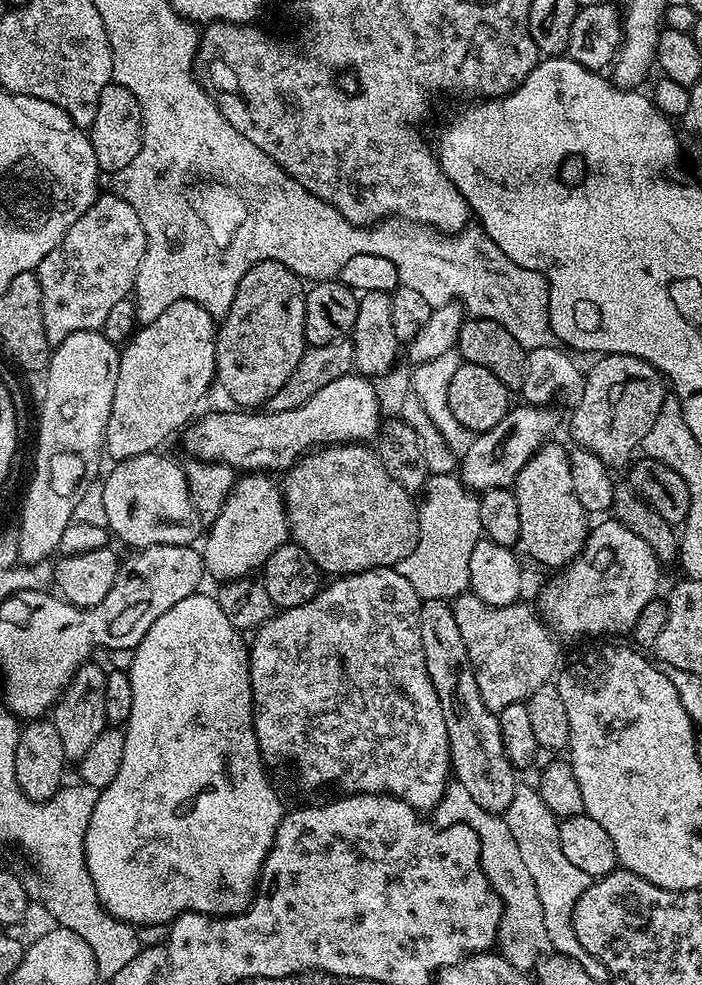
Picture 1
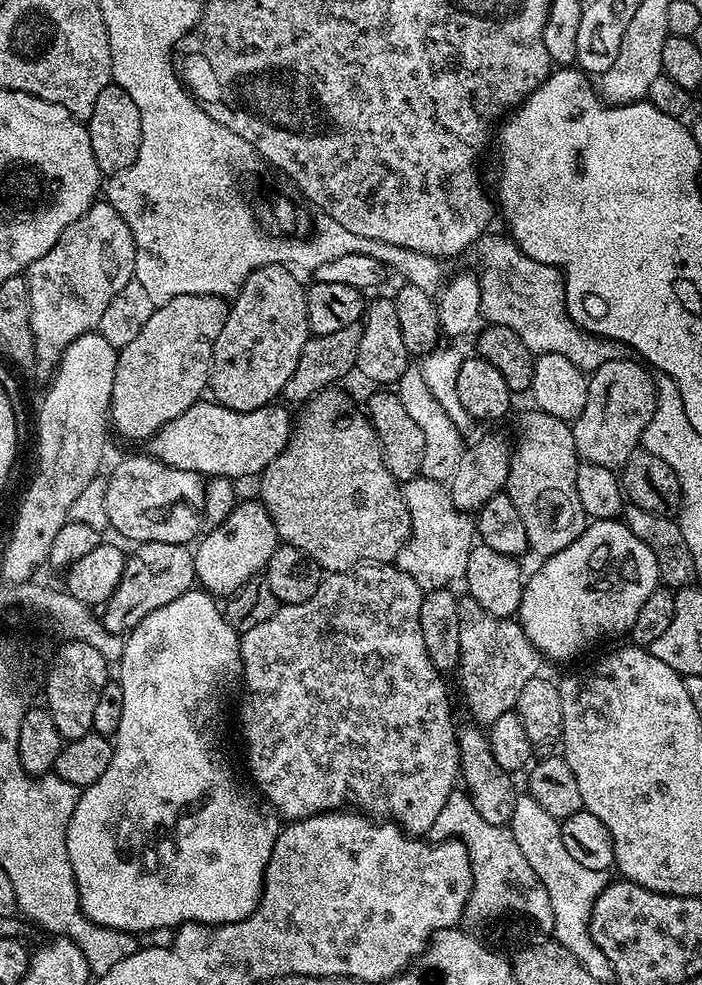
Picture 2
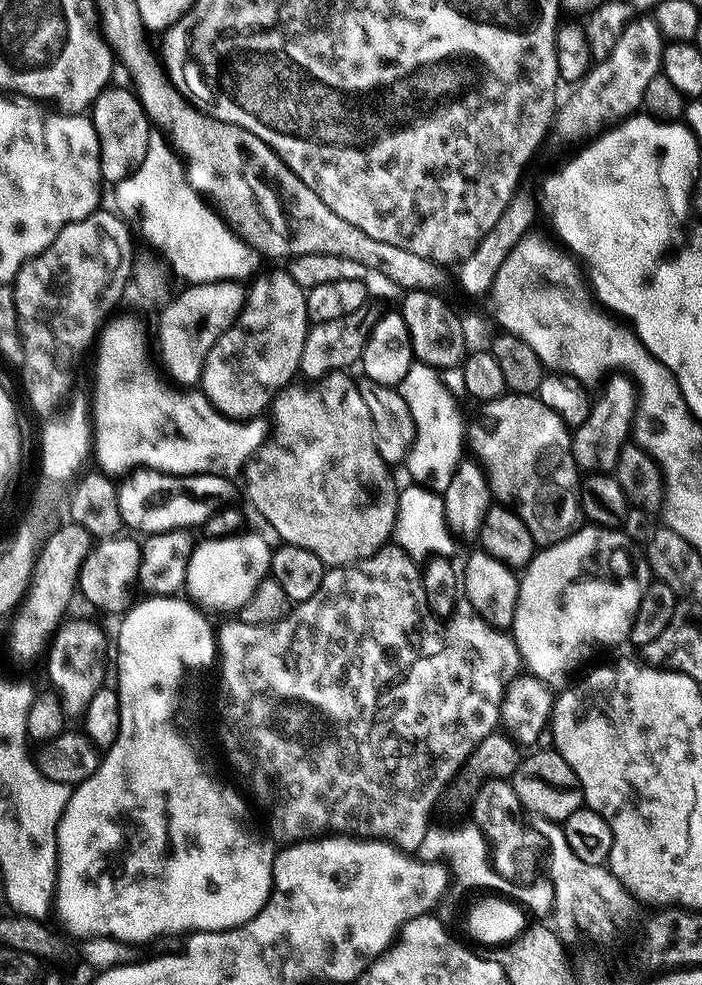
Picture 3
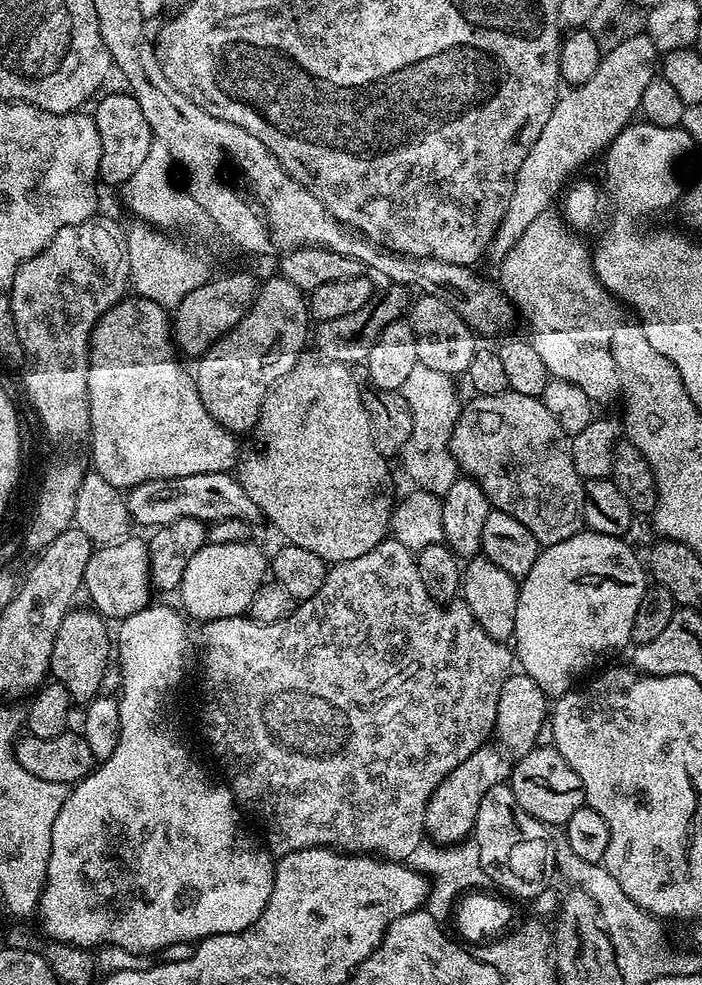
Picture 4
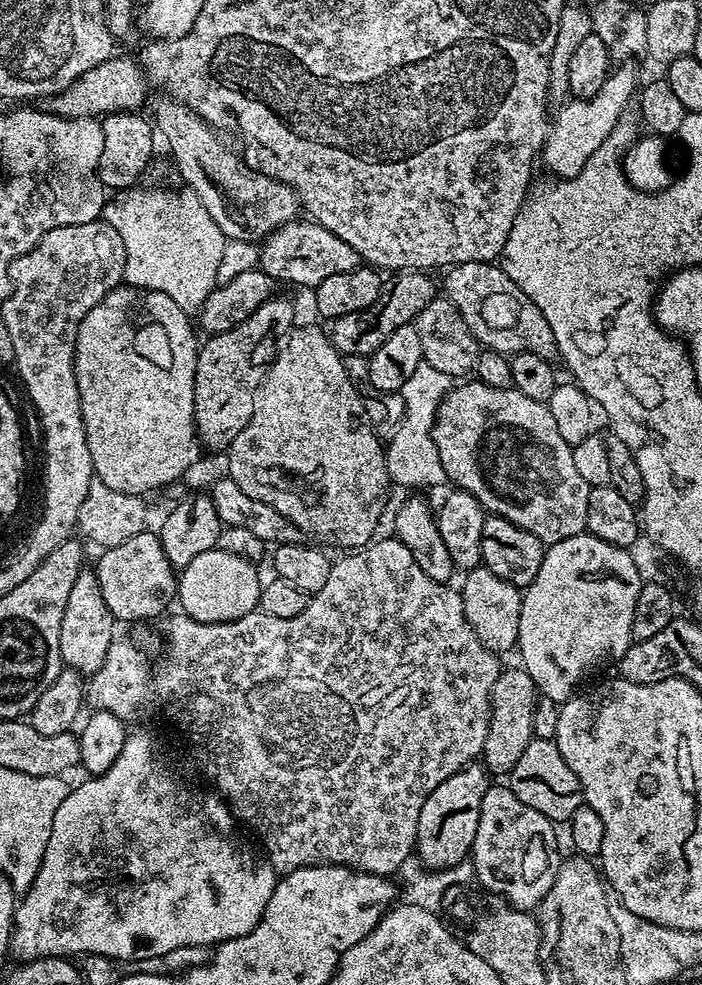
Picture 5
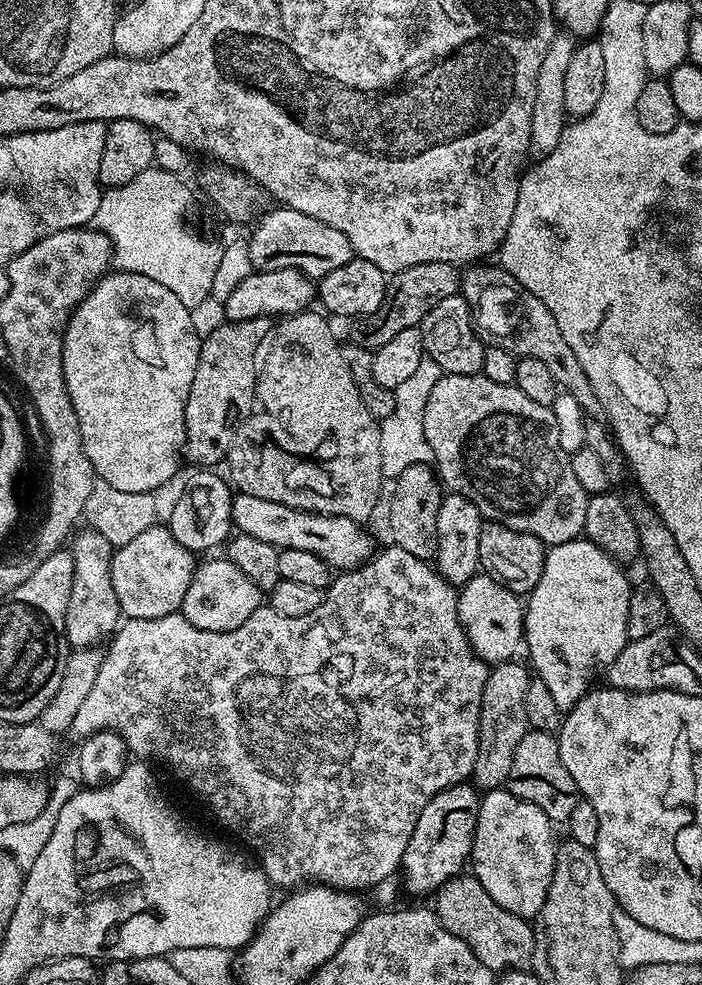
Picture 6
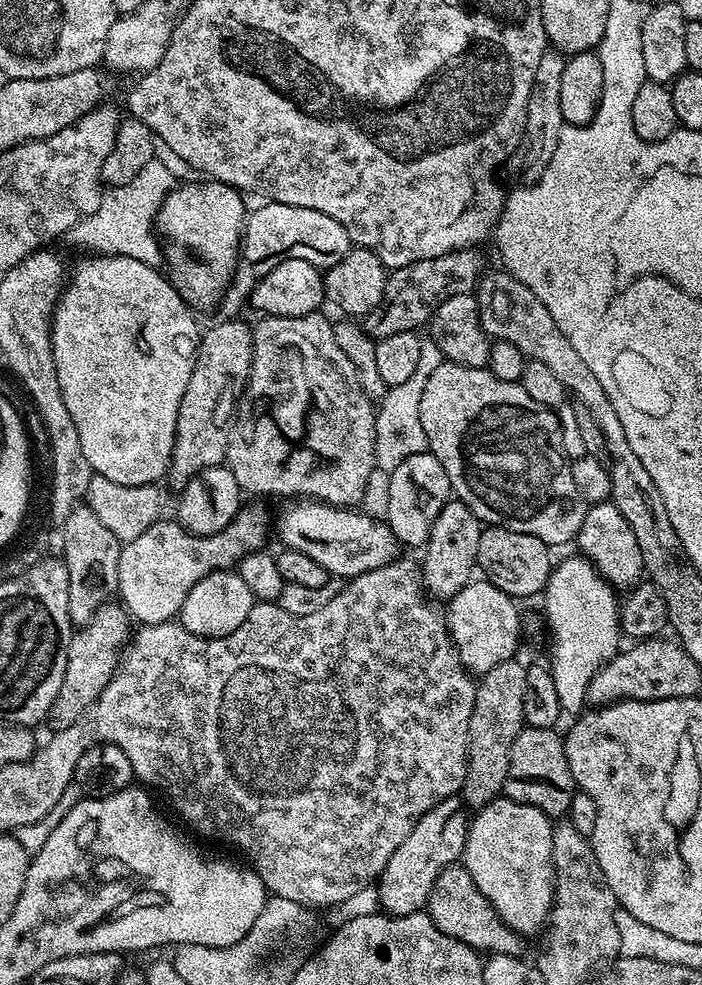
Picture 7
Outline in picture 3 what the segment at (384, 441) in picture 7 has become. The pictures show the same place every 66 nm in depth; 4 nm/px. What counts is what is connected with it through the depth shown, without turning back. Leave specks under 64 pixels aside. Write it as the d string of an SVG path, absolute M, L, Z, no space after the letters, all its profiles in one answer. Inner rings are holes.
M414 362L410 370L406 370L406 378L402 378L398 387L402 398L406 398L406 406L410 406L416 427L406 461L406 469L412 475L411 483L442 494L446 486L450 486L450 478L454 478L462 459L460 446L462 448L466 442L466 420L464 424L464 416L440 376L443 375L429 364Z

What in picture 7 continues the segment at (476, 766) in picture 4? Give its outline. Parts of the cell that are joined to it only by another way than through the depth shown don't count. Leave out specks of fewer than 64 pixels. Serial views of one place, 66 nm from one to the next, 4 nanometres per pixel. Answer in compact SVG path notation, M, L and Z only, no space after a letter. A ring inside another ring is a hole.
M459 795L438 802L418 818L406 842L402 842L390 856L390 862L386 862L378 881L380 907L387 915L405 916L427 909L438 874L463 857L469 823L469 809Z

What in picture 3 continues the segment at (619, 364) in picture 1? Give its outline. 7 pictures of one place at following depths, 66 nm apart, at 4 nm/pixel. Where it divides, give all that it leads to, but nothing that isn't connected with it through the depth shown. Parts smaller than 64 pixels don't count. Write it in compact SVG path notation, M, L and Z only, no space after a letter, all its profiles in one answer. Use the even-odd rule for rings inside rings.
M612 374L603 381L604 393L592 400L592 409L586 418L572 432L572 453L581 473L611 473L618 462L618 454L633 435L632 420L638 411L638 389L624 374Z

